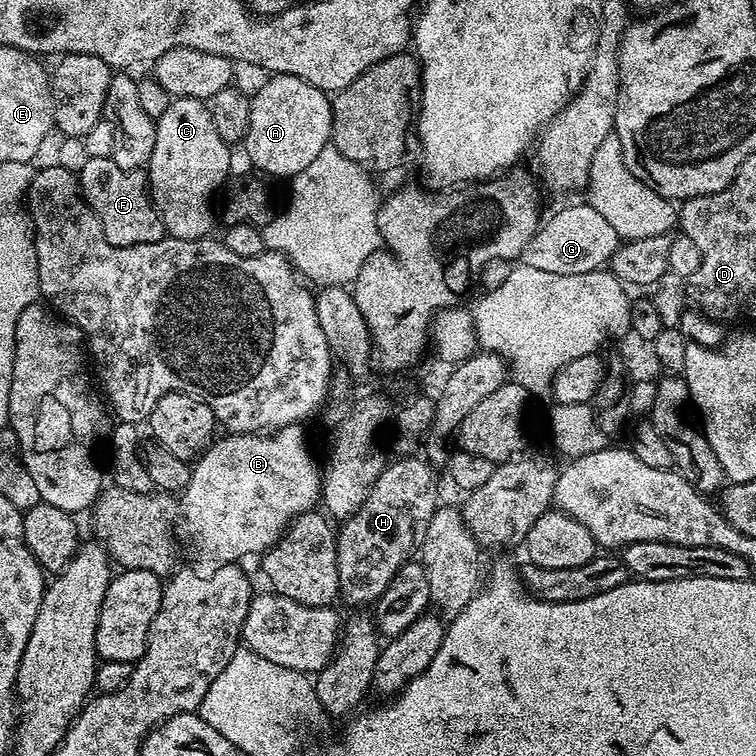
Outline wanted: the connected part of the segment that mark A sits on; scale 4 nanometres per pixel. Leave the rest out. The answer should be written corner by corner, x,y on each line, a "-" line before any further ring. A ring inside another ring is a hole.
272,74
250,99
250,126
242,141
248,160
268,176
293,178
321,153
332,139
332,101
329,93
297,76

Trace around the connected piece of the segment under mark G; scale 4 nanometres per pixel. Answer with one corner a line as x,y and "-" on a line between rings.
581,202
556,211
549,219
547,217
523,248
518,260
520,264
548,274
586,274
603,269
619,245
620,237
614,226
598,210
594,210
591,204

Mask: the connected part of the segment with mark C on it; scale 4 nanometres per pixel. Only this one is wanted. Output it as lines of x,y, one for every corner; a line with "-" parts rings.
186,98
173,99
172,105
156,120
154,154
146,166
146,187
160,215
165,233
183,240
203,240
212,228
212,199
220,188
220,183
228,176
232,164
230,146
214,127
211,107
205,101

